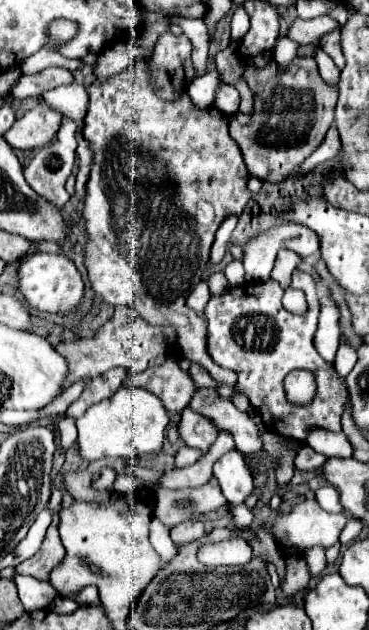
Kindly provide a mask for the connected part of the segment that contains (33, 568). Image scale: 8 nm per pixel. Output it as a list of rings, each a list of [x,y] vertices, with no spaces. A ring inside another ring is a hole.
[[[59,514],[53,516],[53,522],[43,538],[39,552],[17,566],[19,574],[33,576],[39,580],[49,580],[49,572],[53,570],[53,566],[57,566],[63,560],[63,554],[65,554],[65,548],[61,546],[61,540],[57,534],[57,526],[59,526]]]

